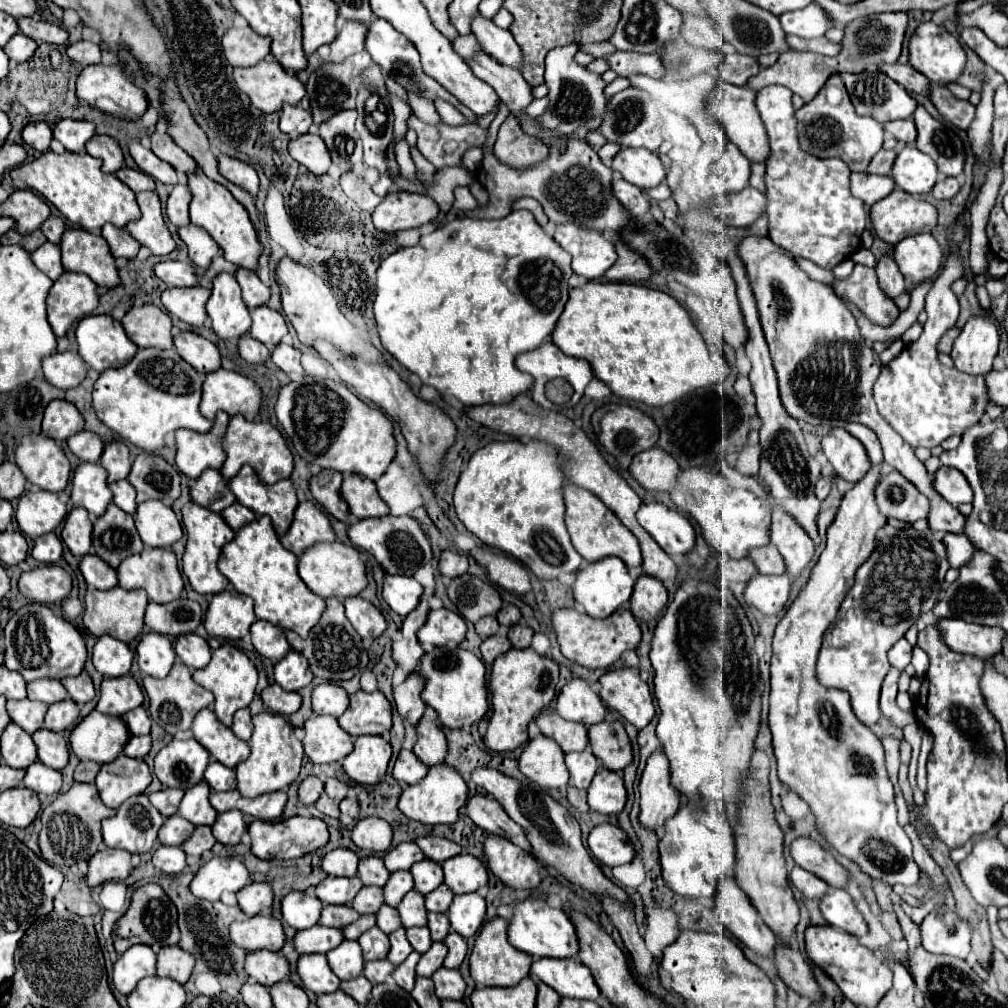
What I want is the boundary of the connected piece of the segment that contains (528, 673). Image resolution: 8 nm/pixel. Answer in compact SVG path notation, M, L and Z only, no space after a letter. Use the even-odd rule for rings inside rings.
M531 647L527 649L509 649L499 655L493 663L489 675L489 691L493 713L489 717L489 729L483 737L483 743L497 753L513 751L527 743L527 725L541 709L547 709L555 697L555 687L559 681L559 665L551 659L537 655Z

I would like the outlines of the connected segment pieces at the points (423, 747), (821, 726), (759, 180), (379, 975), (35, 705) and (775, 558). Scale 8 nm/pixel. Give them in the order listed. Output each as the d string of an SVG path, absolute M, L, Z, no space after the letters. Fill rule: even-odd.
M425 719L419 721L415 731L417 731L417 743L413 747L413 753L421 759L421 763L425 763L427 767L443 763L447 757L447 739L443 731L435 723Z
M883 463L871 465L867 475L843 495L839 511L827 529L827 547L821 553L807 587L799 593L785 617L779 621L773 637L771 657L771 707L769 727L773 733L773 747L777 757L777 773L783 785L793 789L817 817L821 835L845 857L853 859L869 877L881 879L887 885L915 885L919 879L919 867L911 857L909 837L897 821L895 793L885 769L885 753L875 733L865 727L853 713L849 693L839 689L827 689L817 681L817 655L821 649L821 637L829 623L835 619L841 601L853 585L857 567L875 549L875 533L887 523L887 517L877 511L875 485L881 481Z
M751 163L751 181L749 181L749 185L753 185L755 189L765 193L763 175L765 175L765 165L763 163Z
M383 959L383 961L367 961L365 969L363 969L363 975L373 985L377 985L377 983L383 983L391 975L391 971L393 971L393 965L387 959Z
M7 701L7 713L11 721L21 725L27 733L35 733L37 729L43 727L43 717L45 717L47 705L41 701Z
M767 543L765 547L757 547L757 549L749 551L749 559L755 563L759 573L765 573L765 575L785 573L783 557L779 555L777 547L773 547L773 543Z

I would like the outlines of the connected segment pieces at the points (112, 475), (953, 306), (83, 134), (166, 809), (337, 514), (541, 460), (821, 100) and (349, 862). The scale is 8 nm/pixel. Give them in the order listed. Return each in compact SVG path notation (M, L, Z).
M113 441L113 443L105 445L105 451L103 451L99 463L107 469L109 483L125 479L131 471L131 457L129 457L127 445L123 441Z
M949 255L943 273L927 295L925 311L929 319L923 325L921 337L915 343L907 345L899 357L887 363L875 381L875 403L881 417L913 447L933 449L953 433L965 431L973 423L981 421L985 415L985 379L981 375L961 375L957 369L949 369L937 359L937 345L943 333L955 327L955 321L959 317L959 301L951 291L951 283L961 275L963 261L959 255Z
M61 119L53 129L55 139L61 141L67 151L73 153L85 153L85 143L93 137L93 133L95 133L93 123L75 119Z
M161 789L157 793L149 793L149 801L163 817L171 817L173 813L177 813L181 799L183 799L183 791L177 789Z
M321 469L321 473L313 475L309 481L309 489L313 497L339 521L347 521L349 507L341 497L341 473Z
M493 441L483 449L475 451L463 469L455 487L455 513L459 521L477 535L485 545L499 549L517 561L521 561L539 579L557 579L561 573L575 573L583 557L573 549L563 523L565 505L561 495L561 485L565 475L561 471L561 459L553 447L541 441Z
M837 73L827 79L817 97L803 105L795 117L799 121L797 129L803 151L815 157L839 157L849 165L851 171L865 171L873 155L883 145L883 125L873 117L861 117L855 113L855 107Z
M335 849L323 857L323 871L329 877L353 877L357 875L359 857L351 849Z

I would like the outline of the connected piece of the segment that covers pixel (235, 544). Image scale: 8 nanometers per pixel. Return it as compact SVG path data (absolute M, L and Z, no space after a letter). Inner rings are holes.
M259 515L237 531L235 539L227 543L219 557L219 571L231 581L237 593L245 593L255 601L257 619L265 619L281 629L291 629L305 637L325 611L325 601L309 591L297 575L297 557L287 551L267 515Z

